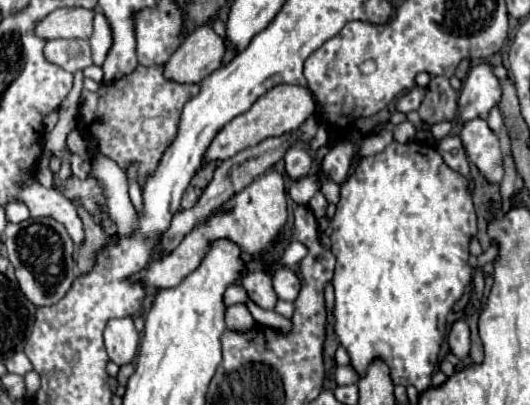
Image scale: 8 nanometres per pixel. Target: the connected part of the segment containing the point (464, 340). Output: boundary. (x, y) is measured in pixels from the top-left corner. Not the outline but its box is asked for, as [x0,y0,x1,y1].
[448,321,470,359]

